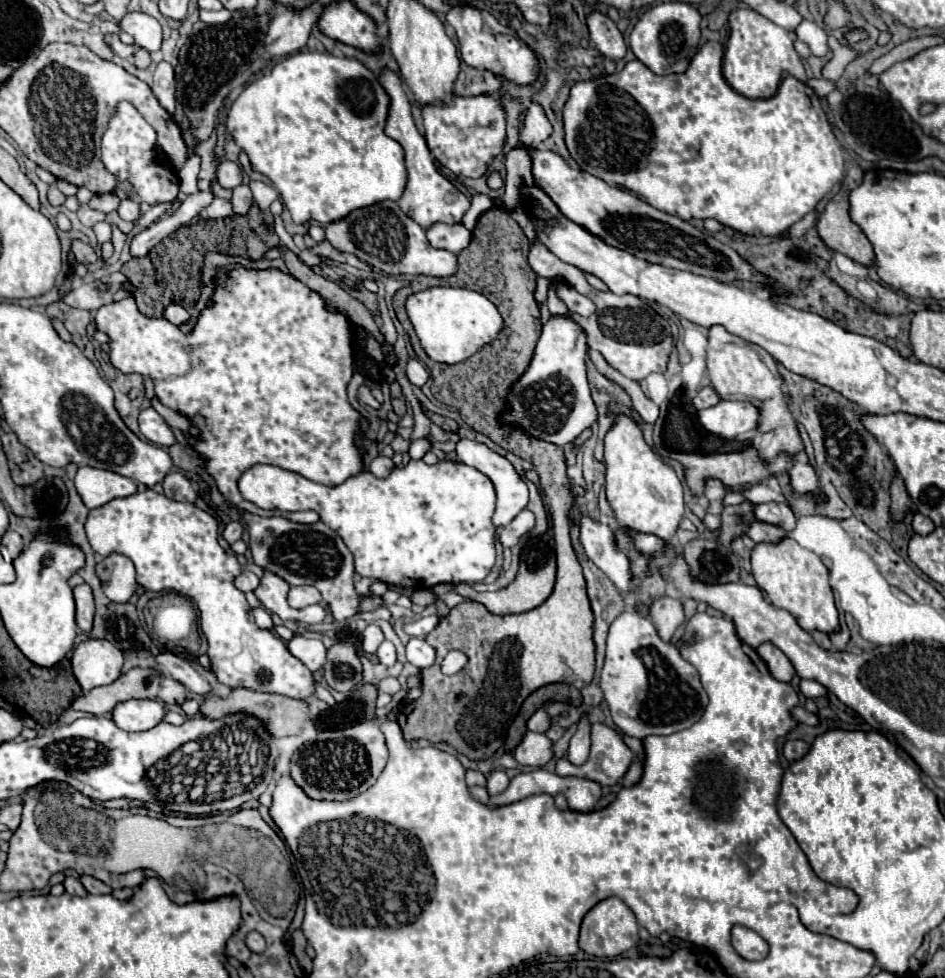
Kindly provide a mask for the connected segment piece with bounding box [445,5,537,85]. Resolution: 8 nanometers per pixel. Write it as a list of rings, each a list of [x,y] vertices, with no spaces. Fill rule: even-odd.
[[[455,5],[445,15],[445,21],[455,29],[457,39],[459,39],[459,51],[467,65],[489,69],[491,73],[505,75],[507,79],[521,85],[529,85],[535,81],[537,61],[535,61],[533,51],[515,35],[513,29],[501,25],[493,15],[469,5]]]

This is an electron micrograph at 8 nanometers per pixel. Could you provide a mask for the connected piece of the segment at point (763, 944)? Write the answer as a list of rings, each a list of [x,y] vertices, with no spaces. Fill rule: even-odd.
[[[747,927],[731,929],[731,945],[737,951],[737,955],[747,961],[759,961],[759,959],[767,957],[767,951],[769,951],[767,941],[759,933],[755,933]]]

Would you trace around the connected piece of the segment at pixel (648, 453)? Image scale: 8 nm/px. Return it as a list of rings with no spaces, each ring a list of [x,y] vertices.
[[[617,415],[617,419],[613,421],[613,427],[605,435],[605,465],[607,465],[607,483],[605,483],[607,499],[619,521],[617,545],[629,553],[633,575],[643,579],[647,575],[651,561],[641,557],[633,549],[633,543],[631,543],[629,535],[625,533],[625,527],[631,527],[635,531],[655,533],[669,543],[673,533],[677,531],[683,511],[685,511],[683,485],[681,485],[681,479],[677,477],[675,469],[669,463],[665,463],[647,445],[643,431],[627,415]]]

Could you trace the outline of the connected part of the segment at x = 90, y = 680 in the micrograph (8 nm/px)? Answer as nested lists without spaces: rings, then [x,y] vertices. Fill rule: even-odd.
[[[87,639],[75,647],[71,665],[83,693],[89,693],[99,685],[113,683],[121,675],[123,653],[107,639]]]

